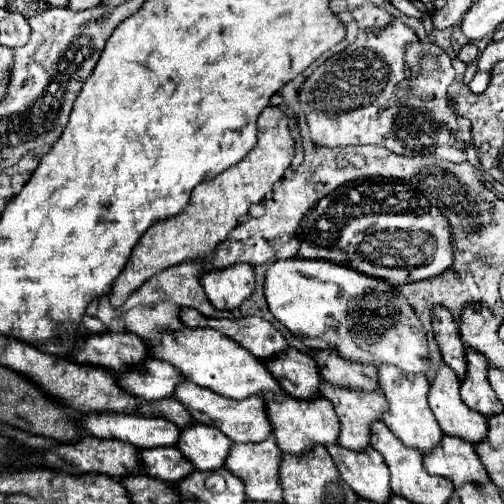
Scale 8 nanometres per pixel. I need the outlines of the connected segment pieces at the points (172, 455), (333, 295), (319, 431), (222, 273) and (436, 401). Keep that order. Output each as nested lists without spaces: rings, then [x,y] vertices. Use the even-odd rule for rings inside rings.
[[[178,448],[142,450],[142,464],[148,476],[160,478],[168,484],[176,484],[194,472],[194,466]]]
[[[276,260],[266,274],[264,294],[272,316],[284,324],[296,338],[300,338],[310,350],[336,352],[344,360],[356,360],[360,364],[392,364],[408,374],[426,374],[430,368],[428,340],[416,312],[412,312],[408,300],[400,296],[400,290],[386,280],[364,276],[344,264],[328,264],[328,260]]]
[[[286,392],[270,396],[264,394],[264,404],[268,408],[268,418],[274,426],[274,436],[278,442],[278,448],[284,454],[306,454],[314,446],[328,446],[328,444],[338,444],[338,434],[340,434],[340,422],[338,416],[332,408],[332,404],[324,398],[318,396],[316,400],[292,400]]]
[[[234,264],[232,268],[212,270],[202,276],[208,300],[218,310],[240,308],[254,292],[256,274],[252,264]]]
[[[446,364],[438,370],[430,386],[428,404],[444,434],[470,444],[480,444],[480,440],[488,438],[488,420],[462,402],[460,380]]]

